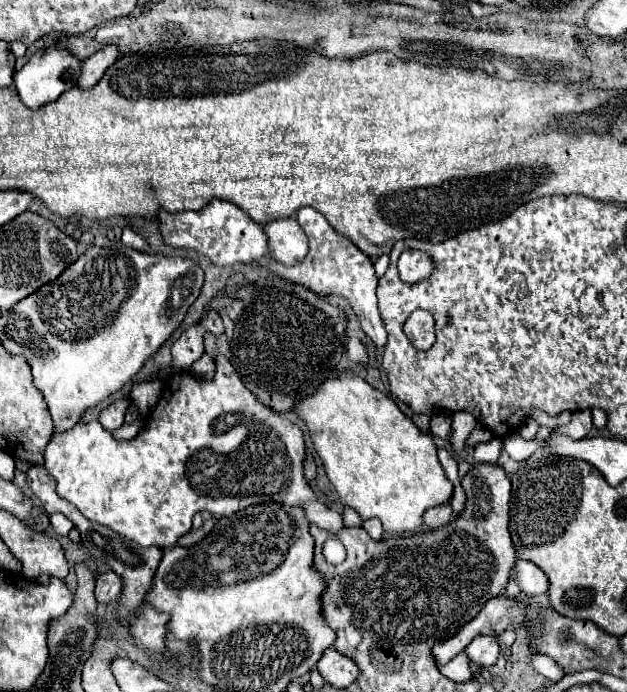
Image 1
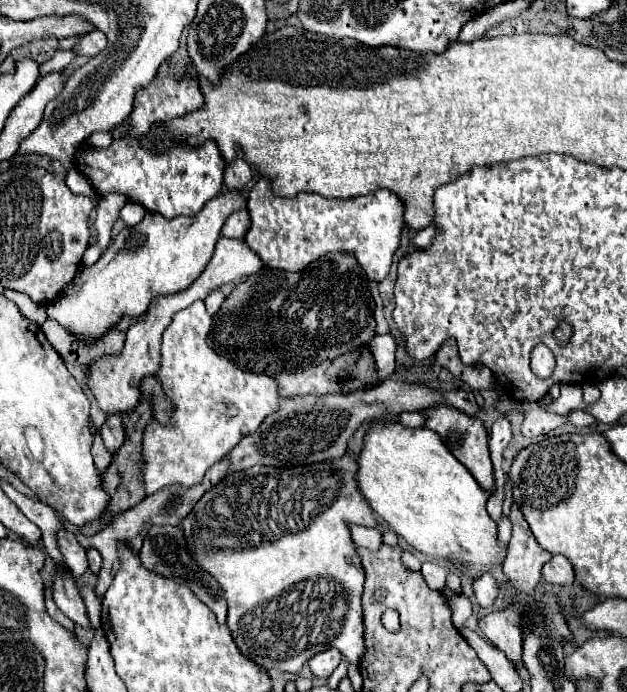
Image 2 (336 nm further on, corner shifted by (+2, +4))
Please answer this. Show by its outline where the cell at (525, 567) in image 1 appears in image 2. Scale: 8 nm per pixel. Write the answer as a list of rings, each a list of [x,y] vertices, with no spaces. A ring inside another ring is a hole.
[[[553,555],[553,559],[543,567],[543,577],[553,585],[571,585],[575,581],[575,571],[565,555]]]

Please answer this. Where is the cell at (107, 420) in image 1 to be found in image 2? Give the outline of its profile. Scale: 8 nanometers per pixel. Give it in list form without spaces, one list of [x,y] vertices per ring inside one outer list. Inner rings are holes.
[[[117,413],[109,415],[107,421],[103,423],[101,437],[103,437],[103,443],[105,443],[107,451],[115,455],[125,441],[125,431],[123,431],[123,425],[121,425],[121,417]]]

